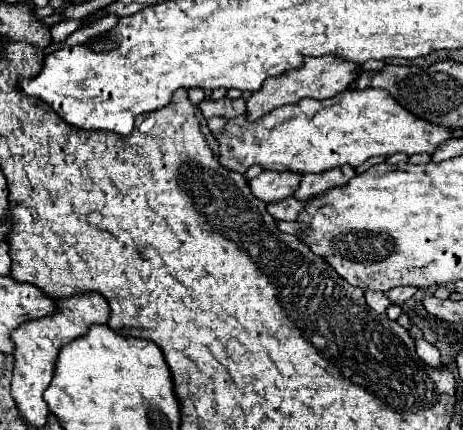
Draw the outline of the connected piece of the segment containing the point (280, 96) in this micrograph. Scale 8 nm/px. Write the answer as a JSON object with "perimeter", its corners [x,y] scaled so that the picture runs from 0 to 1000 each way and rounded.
{"perimeter":[[[700,128],[691,137],[661,137],[644,165],[622,165],[618,174],[605,174],[596,184],[579,184],[579,193],[570,193],[570,202],[536,230],[536,240],[531,240],[536,277],[557,281],[562,272],[579,267],[583,258],[592,258],[609,244],[644,240],[657,226],[674,226],[674,230],[721,226],[726,216],[739,216],[743,207],[752,207],[756,193],[773,179],[773,170],[778,170],[778,151],[747,142],[730,128]]]}

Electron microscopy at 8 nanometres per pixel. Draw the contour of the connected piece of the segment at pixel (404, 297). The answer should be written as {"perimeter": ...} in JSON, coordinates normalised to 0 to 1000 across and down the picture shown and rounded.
{"perimeter":[[[851,667],[847,677],[838,677],[838,695],[847,700],[847,705],[873,705],[873,700],[881,700],[886,691],[894,691],[894,681],[898,681],[903,672],[898,667]]]}

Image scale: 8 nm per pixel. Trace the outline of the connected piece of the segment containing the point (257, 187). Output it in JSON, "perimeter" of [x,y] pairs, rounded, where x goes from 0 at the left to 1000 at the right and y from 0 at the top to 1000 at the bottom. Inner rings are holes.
{"perimeter":[[[566,398],[557,412],[540,421],[540,435],[557,463],[566,463],[570,472],[587,472],[587,467],[609,467],[635,453],[648,426],[648,412],[652,407],[639,407],[631,398],[613,398],[613,402]]]}

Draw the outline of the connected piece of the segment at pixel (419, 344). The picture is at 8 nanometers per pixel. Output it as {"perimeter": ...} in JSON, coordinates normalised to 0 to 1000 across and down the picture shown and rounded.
{"perimeter":[[[903,788],[903,793],[898,793],[898,821],[903,821],[907,835],[920,840],[924,849],[937,849],[937,853],[950,853],[950,849],[955,849],[955,840],[950,840],[950,816],[946,816],[937,802],[929,802],[920,788]]]}

